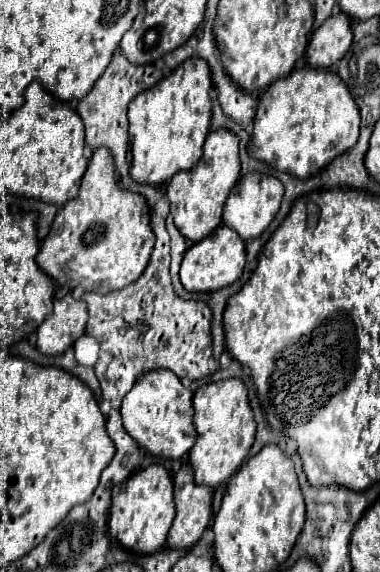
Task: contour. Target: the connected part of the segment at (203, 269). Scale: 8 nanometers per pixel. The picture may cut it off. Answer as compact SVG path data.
M221 224L207 238L193 244L185 252L179 276L181 284L189 292L213 292L233 284L243 274L243 266L245 266L245 240L241 240L241 236L235 230Z

